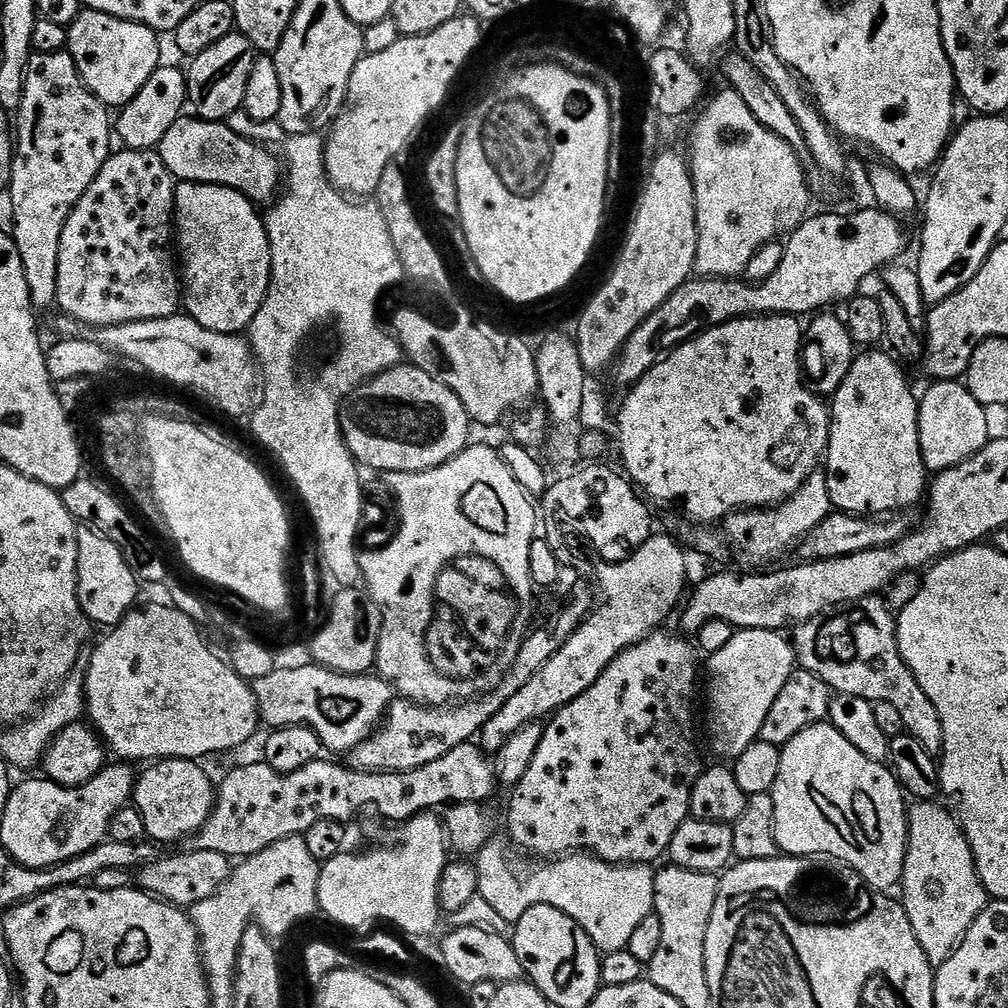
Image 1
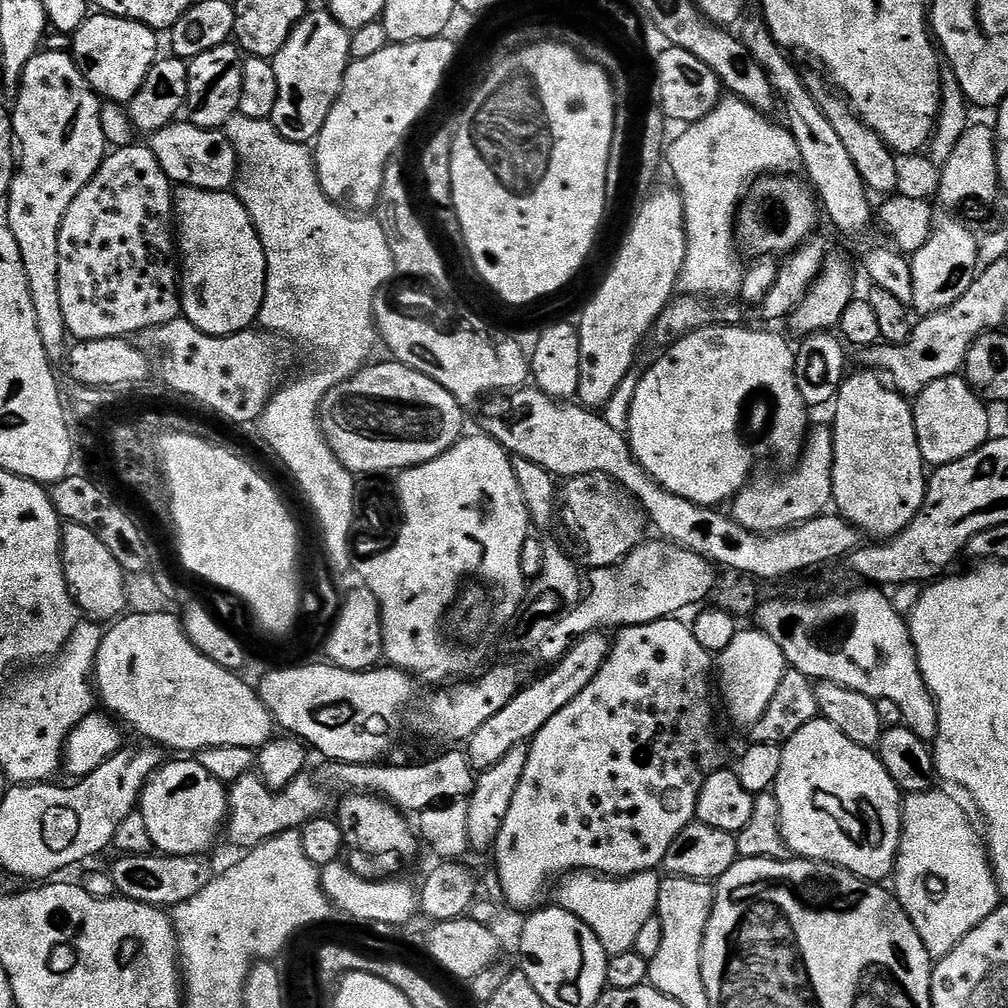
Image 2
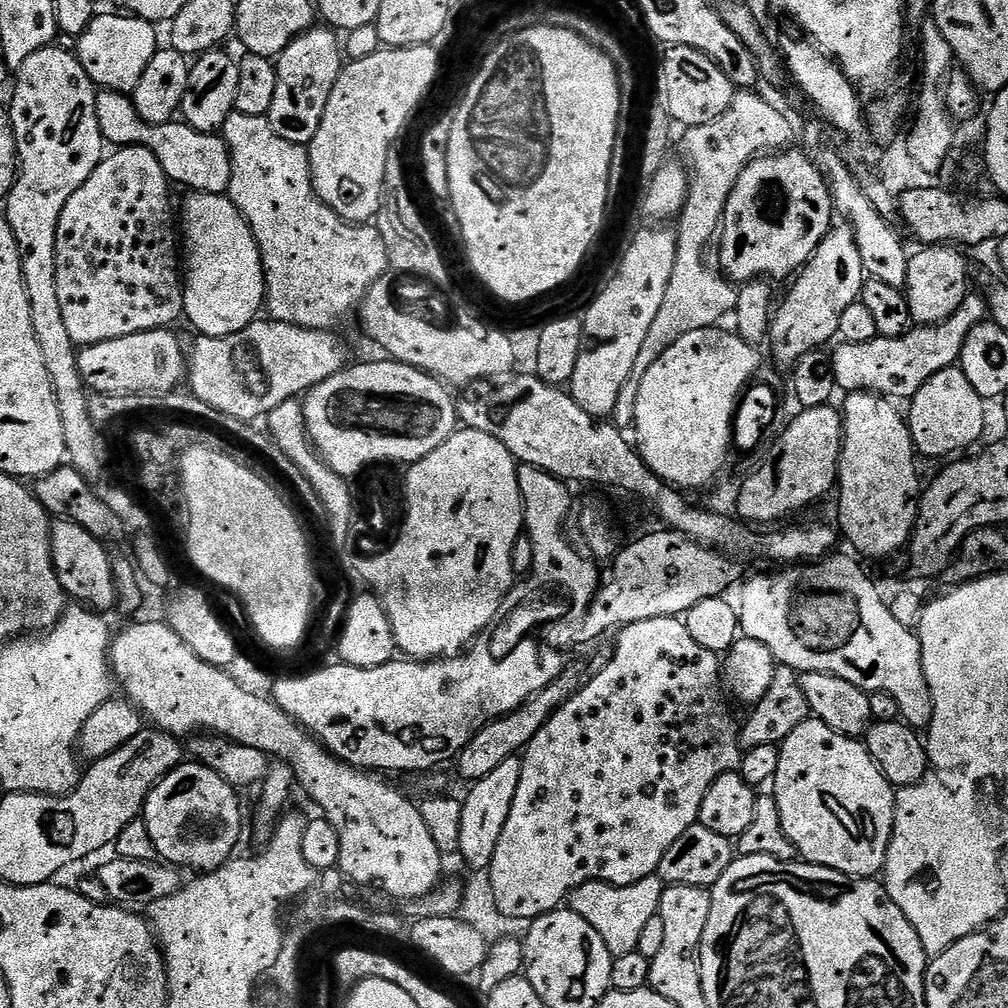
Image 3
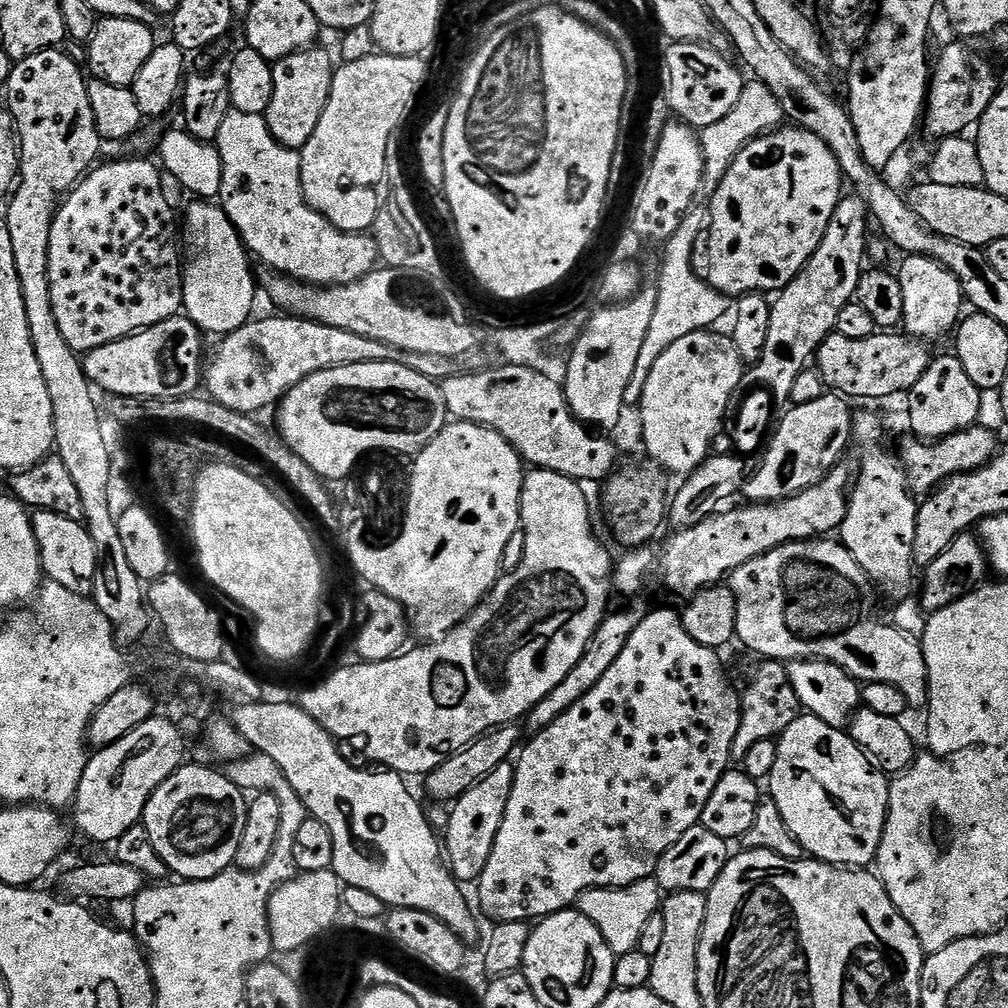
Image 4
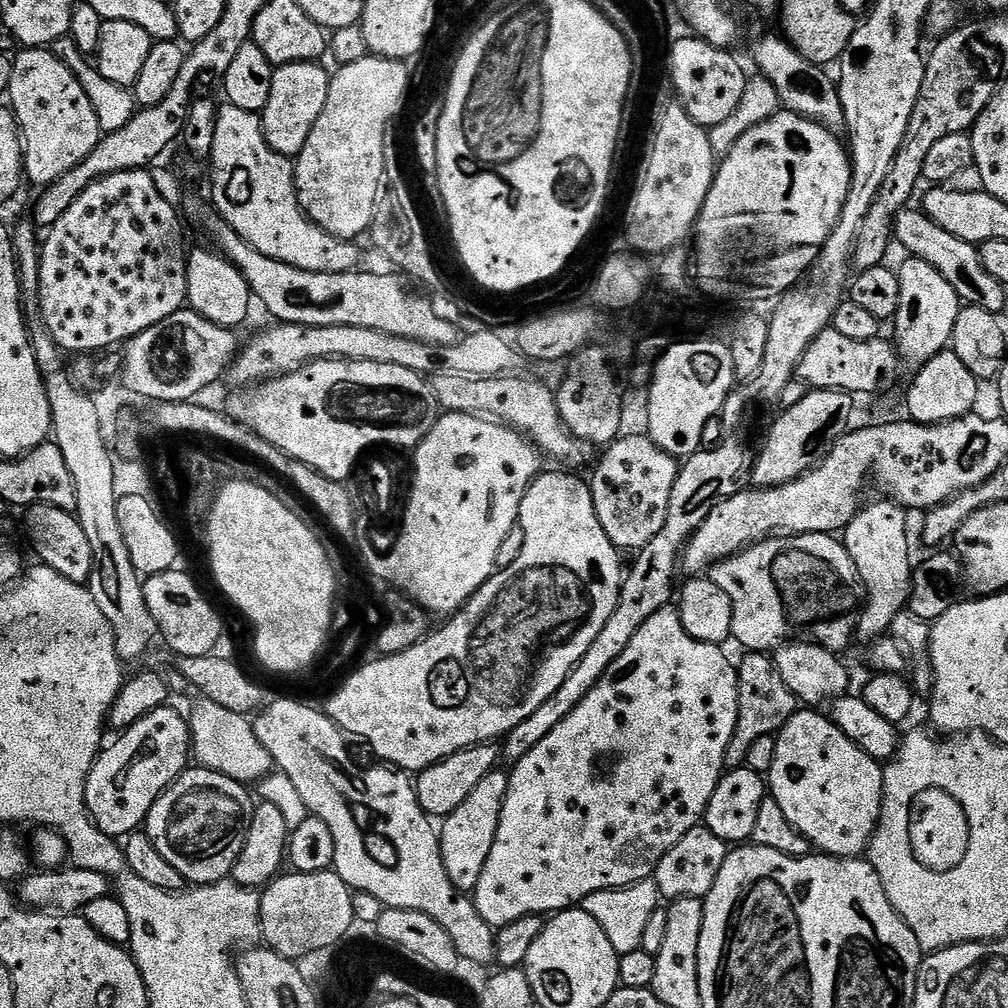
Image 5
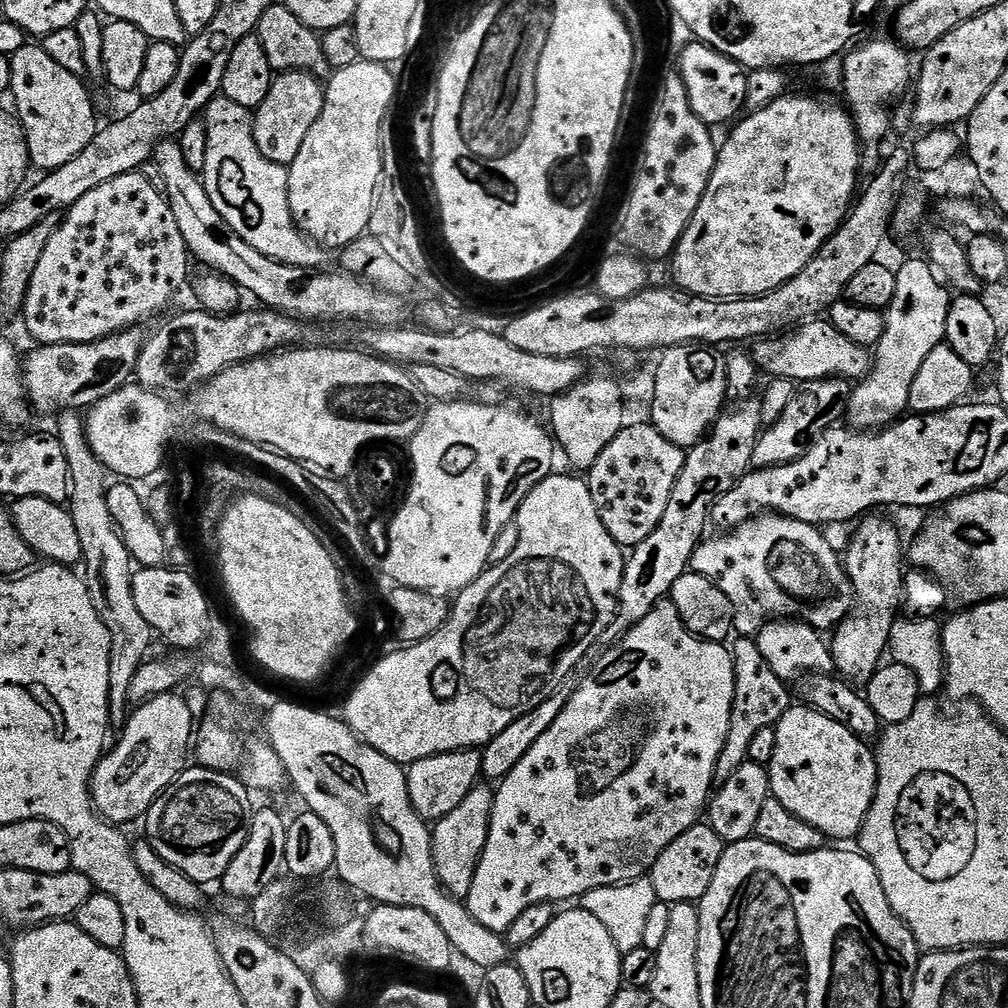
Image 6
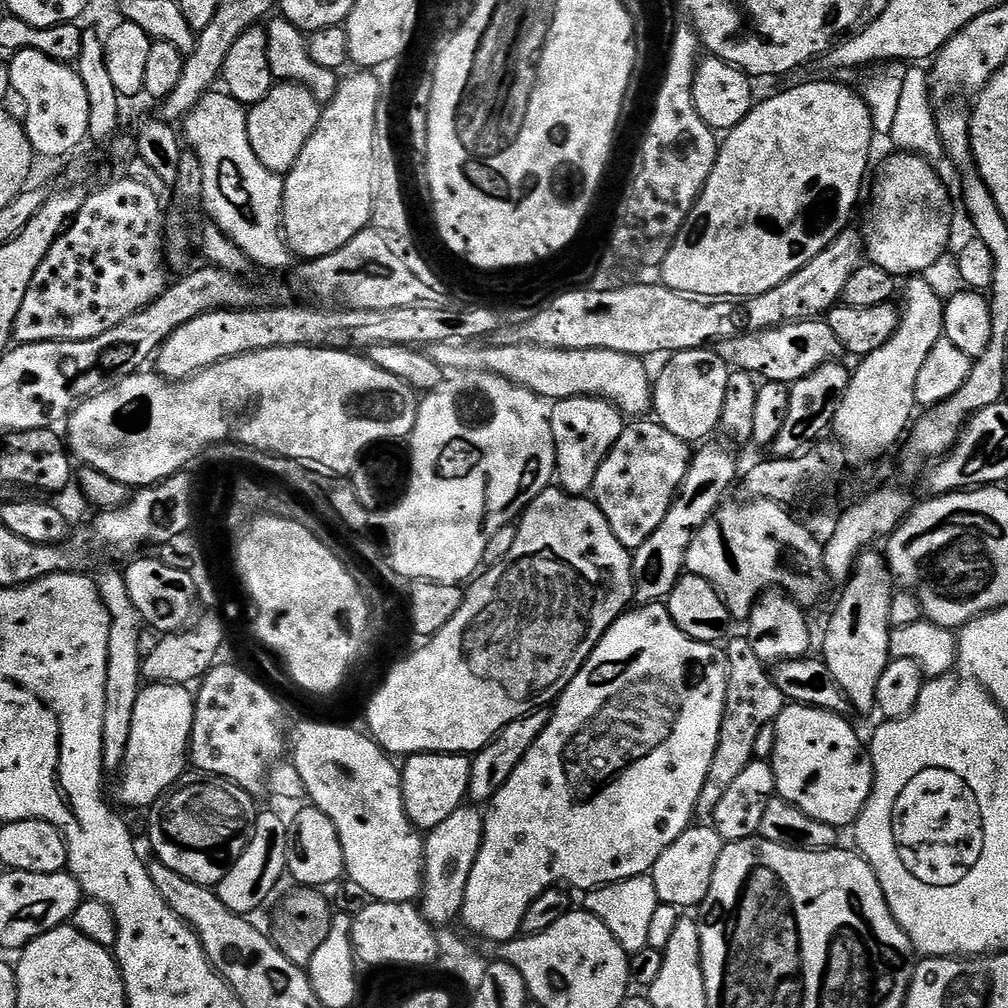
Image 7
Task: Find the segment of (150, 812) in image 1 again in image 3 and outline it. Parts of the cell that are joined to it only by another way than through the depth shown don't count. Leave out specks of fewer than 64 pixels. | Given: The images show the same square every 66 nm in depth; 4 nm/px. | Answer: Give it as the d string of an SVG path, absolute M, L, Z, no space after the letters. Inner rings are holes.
M182 762L173 772L163 776L152 787L142 813L144 825L150 830L150 838L156 847L157 857L181 870L193 868L196 874L210 873L233 859L235 852L232 851L240 840L240 800L236 792L237 789L225 777L202 762Z

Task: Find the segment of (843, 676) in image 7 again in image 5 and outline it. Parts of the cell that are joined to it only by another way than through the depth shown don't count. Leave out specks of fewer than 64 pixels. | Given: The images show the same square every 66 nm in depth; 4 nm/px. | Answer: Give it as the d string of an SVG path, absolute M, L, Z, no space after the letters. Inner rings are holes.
M879 499L873 504L865 503L842 533L843 546L854 562L866 597L858 616L858 636L867 642L883 637L891 629L894 618L909 607L912 598L914 560L908 549L909 513L895 500Z

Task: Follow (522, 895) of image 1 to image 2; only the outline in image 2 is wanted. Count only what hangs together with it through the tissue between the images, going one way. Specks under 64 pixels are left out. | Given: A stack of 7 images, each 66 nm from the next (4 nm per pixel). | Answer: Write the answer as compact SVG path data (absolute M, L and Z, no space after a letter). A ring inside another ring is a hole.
M659 871L639 872L633 876L601 876L598 872L569 872L559 881L559 907L582 918L602 942L609 956L635 949L638 934L651 916L656 915L662 876Z

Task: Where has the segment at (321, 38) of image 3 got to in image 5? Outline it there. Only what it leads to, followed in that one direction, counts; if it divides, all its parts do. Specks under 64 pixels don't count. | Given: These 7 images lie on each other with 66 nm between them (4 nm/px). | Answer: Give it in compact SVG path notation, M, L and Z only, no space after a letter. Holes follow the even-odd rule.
M307 60L282 64L273 71L270 98L262 113L262 123L266 142L278 154L295 158L300 155L302 146L306 146L306 138L310 138L310 130L314 130L318 114L322 114L322 106L326 106L330 72L324 66Z

